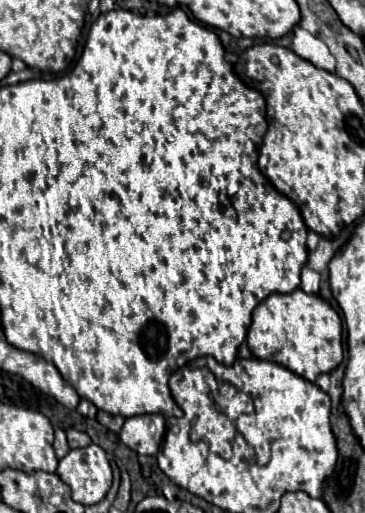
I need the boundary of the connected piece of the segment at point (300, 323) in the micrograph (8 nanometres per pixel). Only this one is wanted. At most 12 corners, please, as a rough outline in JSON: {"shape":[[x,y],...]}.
{"shape":[[297,288],[255,308],[253,356],[309,382],[341,364],[343,326]]}

